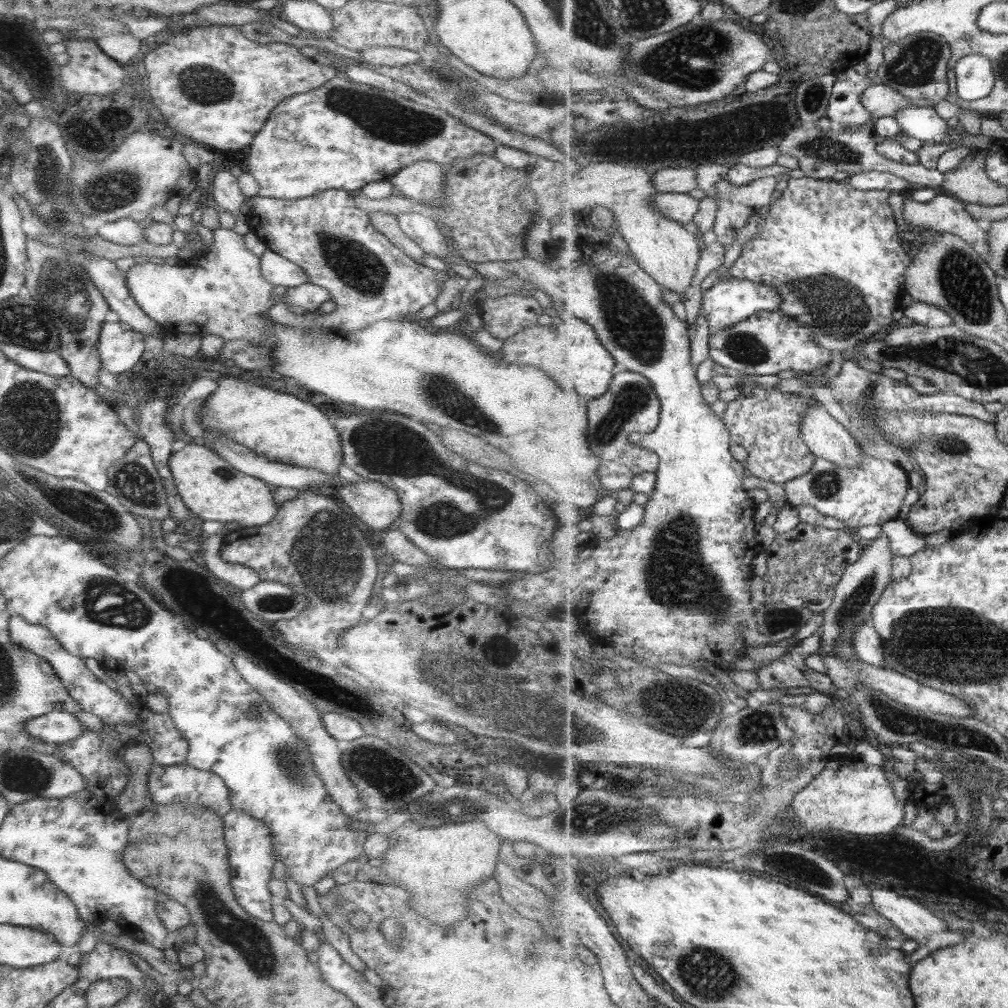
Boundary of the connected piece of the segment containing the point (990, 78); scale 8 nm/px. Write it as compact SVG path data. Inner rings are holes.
M974 54L956 62L958 95L964 99L982 99L989 96L996 85L996 69L993 59Z

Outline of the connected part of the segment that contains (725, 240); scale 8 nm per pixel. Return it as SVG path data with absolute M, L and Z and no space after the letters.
M773 176L759 178L742 188L733 186L729 178L718 180L714 184L717 188L717 193L713 196L713 199L716 199L719 204L716 225L714 226L714 233L718 238L718 242L729 248L737 240L739 232L747 226L749 216L753 216L763 206L770 205L771 200L776 197L783 185L784 183L779 182L778 177Z

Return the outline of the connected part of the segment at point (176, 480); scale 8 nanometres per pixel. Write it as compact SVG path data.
M194 441L169 455L168 469L181 503L202 521L237 522L238 528L261 526L276 513L272 488L263 481L237 472L205 444Z

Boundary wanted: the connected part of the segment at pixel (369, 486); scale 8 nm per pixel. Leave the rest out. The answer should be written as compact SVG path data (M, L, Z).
M360 479L356 483L341 483L339 486L343 486L337 492L341 498L339 502L371 530L375 530L375 526L381 530L399 516L397 494L384 483Z

